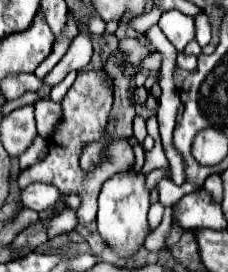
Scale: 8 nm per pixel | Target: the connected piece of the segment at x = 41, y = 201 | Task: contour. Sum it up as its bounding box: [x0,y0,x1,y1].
[22,182,60,212]

